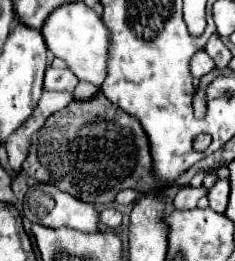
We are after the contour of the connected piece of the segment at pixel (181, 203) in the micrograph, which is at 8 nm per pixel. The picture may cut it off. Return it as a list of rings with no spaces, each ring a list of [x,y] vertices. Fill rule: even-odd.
[[[185,185],[185,187],[179,187],[179,191],[173,199],[173,205],[175,205],[175,209],[193,209],[197,205],[197,201],[205,195],[207,195],[207,189],[203,185],[201,187]]]

